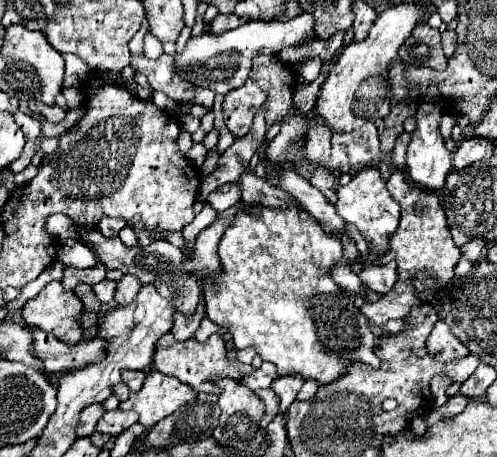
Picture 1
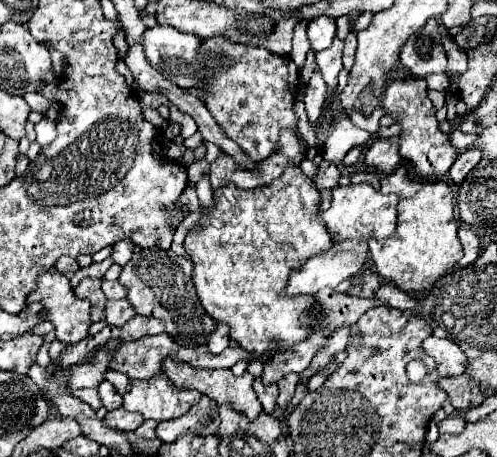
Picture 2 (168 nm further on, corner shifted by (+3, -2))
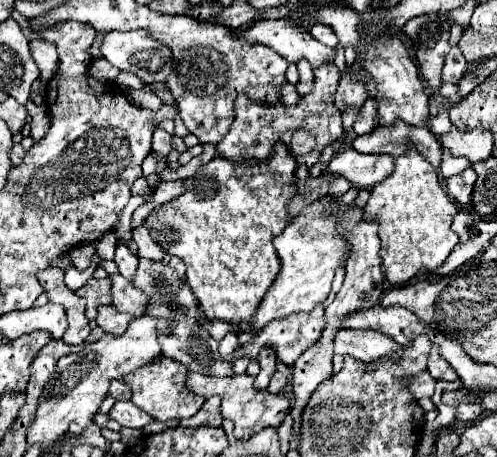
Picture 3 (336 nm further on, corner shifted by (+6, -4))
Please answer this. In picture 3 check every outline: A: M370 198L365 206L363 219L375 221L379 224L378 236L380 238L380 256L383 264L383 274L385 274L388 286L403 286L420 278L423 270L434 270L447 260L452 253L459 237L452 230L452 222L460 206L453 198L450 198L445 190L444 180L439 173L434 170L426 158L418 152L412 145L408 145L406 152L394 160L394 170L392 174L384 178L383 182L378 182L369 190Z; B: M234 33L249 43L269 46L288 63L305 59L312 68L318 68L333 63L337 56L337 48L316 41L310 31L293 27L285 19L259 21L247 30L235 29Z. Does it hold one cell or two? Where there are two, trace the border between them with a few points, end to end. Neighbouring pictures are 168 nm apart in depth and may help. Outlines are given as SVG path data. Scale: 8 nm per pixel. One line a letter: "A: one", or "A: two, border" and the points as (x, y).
A: one
B: one

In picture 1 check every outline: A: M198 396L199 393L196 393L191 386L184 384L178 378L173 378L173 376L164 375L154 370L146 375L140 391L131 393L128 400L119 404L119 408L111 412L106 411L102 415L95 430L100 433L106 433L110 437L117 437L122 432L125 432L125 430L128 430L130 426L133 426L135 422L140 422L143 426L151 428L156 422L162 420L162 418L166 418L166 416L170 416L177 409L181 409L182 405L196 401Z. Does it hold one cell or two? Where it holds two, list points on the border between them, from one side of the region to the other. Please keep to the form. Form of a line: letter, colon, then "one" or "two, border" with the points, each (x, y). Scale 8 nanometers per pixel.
A: two, border (119, 409), (134, 410), (138, 414), (139, 421)

